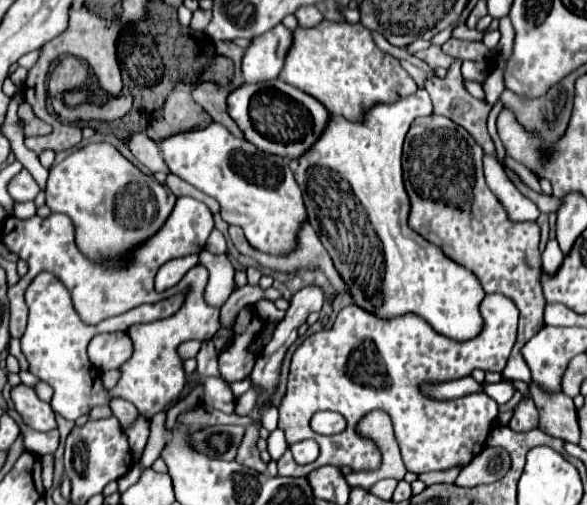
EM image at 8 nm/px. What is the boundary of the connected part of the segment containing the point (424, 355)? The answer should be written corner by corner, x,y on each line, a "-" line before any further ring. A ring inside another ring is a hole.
499,293
485,295
479,309
481,309
481,317
483,317
483,329
475,339
469,339
469,341
455,341
455,339
447,339
445,335
435,333
435,329
427,321
419,319
419,315
415,315
415,313
405,313
405,315
399,315
395,319
381,319
379,315
369,313
357,305
343,307
335,319
333,327
321,329
321,331
309,335
295,349
293,359
291,359
291,367
289,367
289,375
287,375
287,391
285,391
281,405
279,405
279,429
285,431
287,443
315,439
319,443
321,453
319,453
317,461
313,461
309,465
299,465
291,457
291,451
287,451
277,461
279,475
301,477
301,475
307,475
321,465
337,465
337,467
347,465
355,471
379,469
379,465
381,465
379,447
369,437
361,437
357,433
357,423
361,421
361,417
365,417
367,413
371,413
375,409
389,413
391,421
393,421
393,429
395,429
395,439
397,439
399,449
401,449
403,463
409,471
425,473
425,471
447,469
453,465
467,465
483,449
483,445
487,441
487,435
491,431
491,421
499,413
497,403
485,393
471,393
471,395
465,395
461,399
453,399
453,401
445,401
441,405
435,405
435,401
427,399
419,391
419,385
423,381
459,379
459,377
471,375
473,369
503,371
503,367
509,359
509,353
515,345
519,311
509,297
499,295
-
325,409
339,411
347,419
347,429
343,433
323,437
311,429
311,425
309,425
311,417
317,411
325,411

